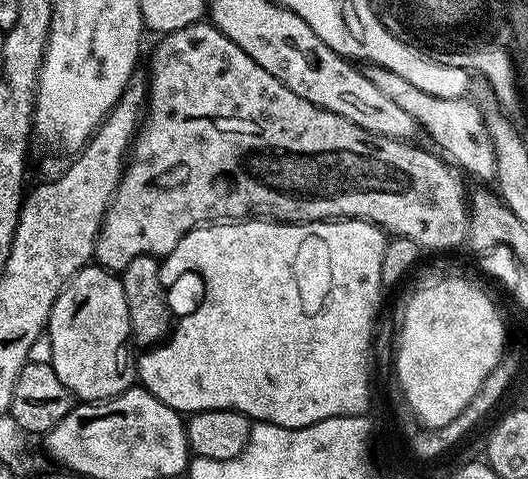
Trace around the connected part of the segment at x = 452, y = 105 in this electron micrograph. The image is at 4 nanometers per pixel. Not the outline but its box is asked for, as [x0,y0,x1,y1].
[368,67,498,183]

